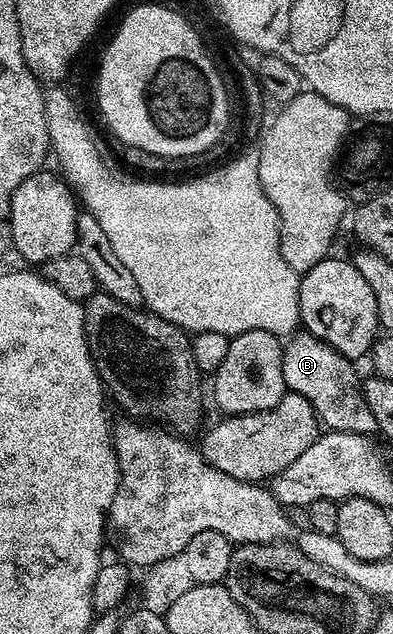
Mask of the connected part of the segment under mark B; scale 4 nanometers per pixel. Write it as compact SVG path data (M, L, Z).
M295 333L289 336L282 349L282 360L287 392L303 395L312 405L314 414L329 430L369 436L377 432L376 417L372 417L372 409L368 409L368 401L364 401L363 380L358 379L358 371L354 368L357 366L351 360L345 359L340 353L336 353L336 349L309 333Z

